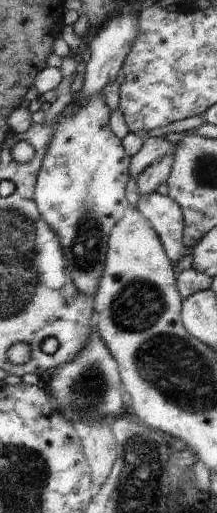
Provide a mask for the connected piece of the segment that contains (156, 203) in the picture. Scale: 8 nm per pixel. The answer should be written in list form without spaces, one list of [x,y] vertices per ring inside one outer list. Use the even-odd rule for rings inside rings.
[[[158,192],[143,195],[138,199],[137,208],[147,217],[159,233],[168,257],[176,266],[186,253],[190,253],[184,243],[183,209],[169,195]]]

